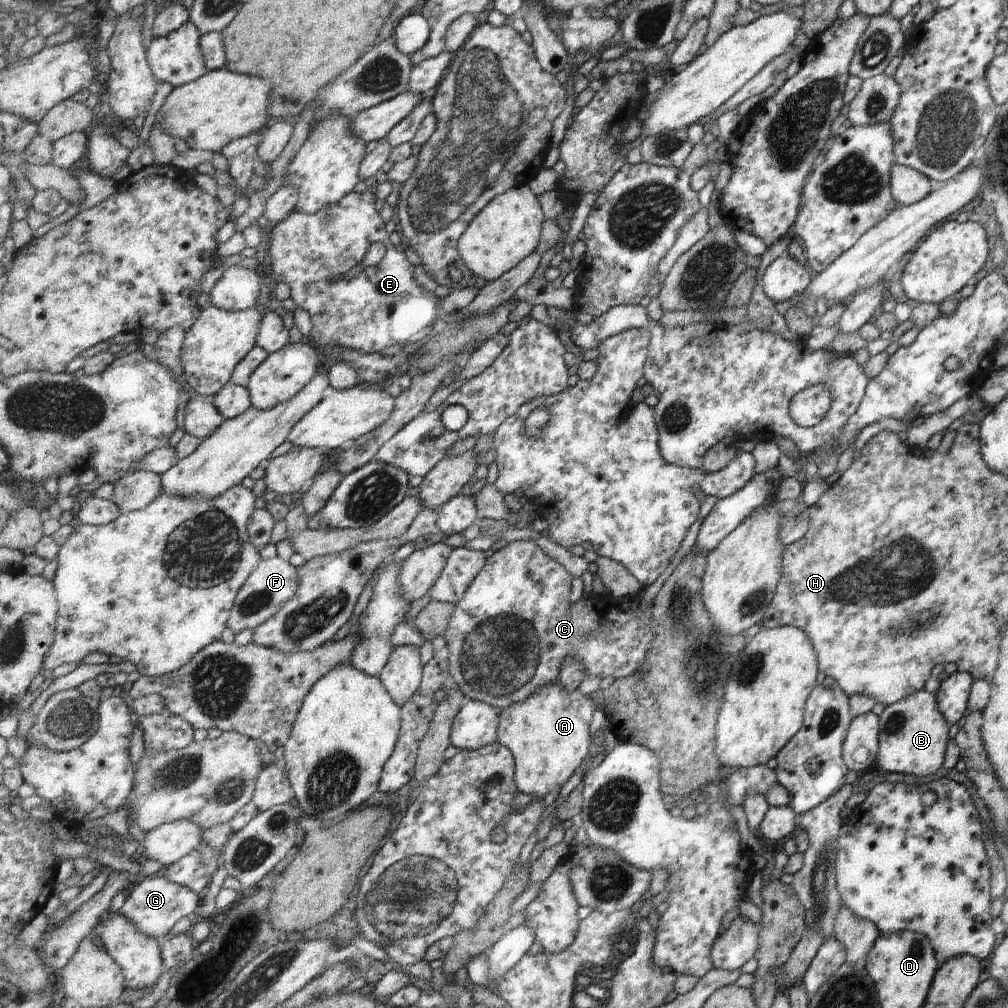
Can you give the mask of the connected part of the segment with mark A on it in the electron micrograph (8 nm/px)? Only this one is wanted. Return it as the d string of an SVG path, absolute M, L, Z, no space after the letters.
M559 681L543 686L525 702L509 706L507 710L500 711L499 740L506 748L513 752L516 759L516 782L518 791L531 793L535 799L542 799L552 790L559 790L575 774L575 770L585 764L591 756L591 722L595 714L595 704L588 695L581 690L569 692Z

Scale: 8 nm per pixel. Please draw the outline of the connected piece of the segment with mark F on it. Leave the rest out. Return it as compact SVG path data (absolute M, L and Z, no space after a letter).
M278 556L269 560L261 560L260 565L249 576L248 582L245 582L245 586L241 588L237 596L228 621L228 628L235 636L245 630L257 629L261 624L274 618L275 614L279 614L285 608L285 604L297 594L297 590L299 590L298 568Z

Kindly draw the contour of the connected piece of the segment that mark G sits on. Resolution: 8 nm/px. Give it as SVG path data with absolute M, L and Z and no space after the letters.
M165 876L161 878L147 877L143 882L137 884L131 894L126 898L124 905L120 908L121 914L129 918L143 934L151 938L161 939L171 932L171 928L181 918L194 919L200 908L201 898L185 886L172 882Z

